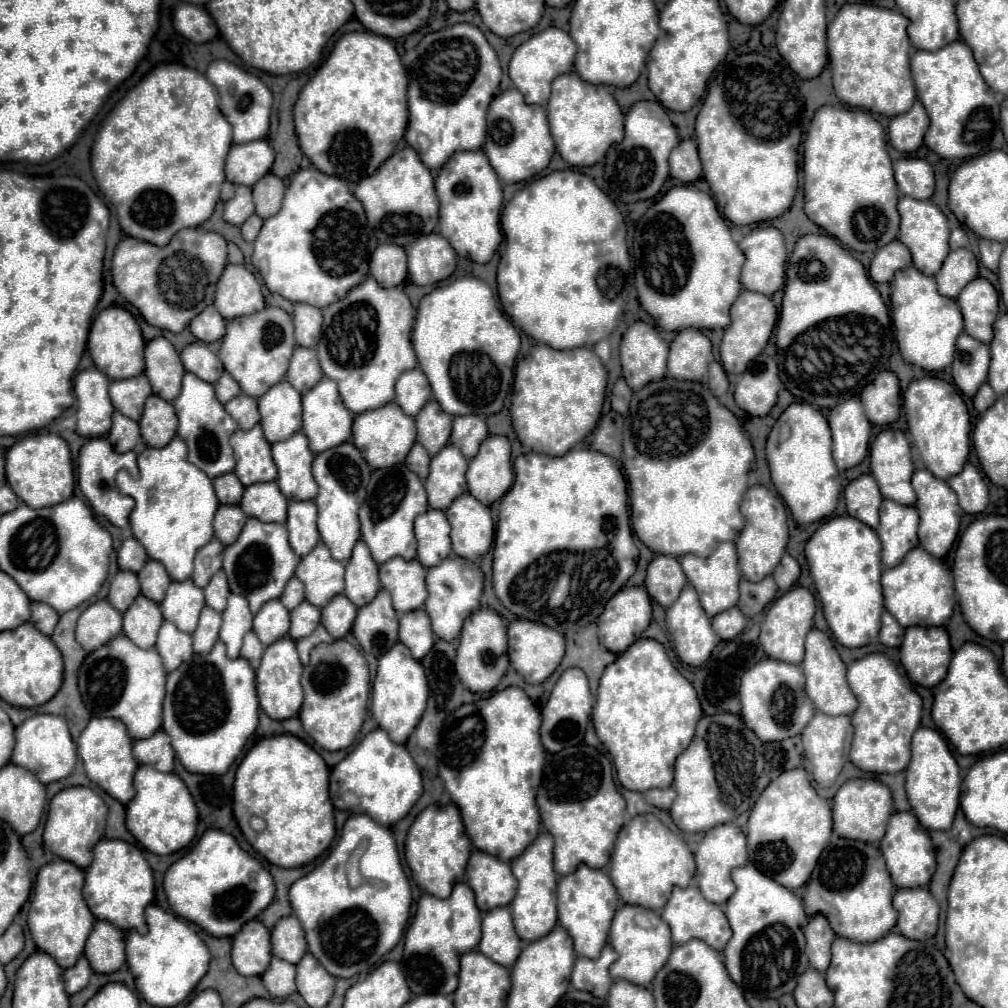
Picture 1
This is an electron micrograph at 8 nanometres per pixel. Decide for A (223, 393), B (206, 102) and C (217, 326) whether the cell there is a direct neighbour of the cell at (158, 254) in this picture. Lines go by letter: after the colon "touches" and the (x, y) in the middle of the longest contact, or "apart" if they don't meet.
A: apart
B: touches (157, 243)
C: touches (197, 314)

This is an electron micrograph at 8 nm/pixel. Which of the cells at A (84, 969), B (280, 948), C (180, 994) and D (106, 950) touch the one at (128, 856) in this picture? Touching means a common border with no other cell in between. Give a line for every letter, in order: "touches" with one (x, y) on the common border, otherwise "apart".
A: apart
B: apart
C: touches (145, 922)
D: touches (112, 923)

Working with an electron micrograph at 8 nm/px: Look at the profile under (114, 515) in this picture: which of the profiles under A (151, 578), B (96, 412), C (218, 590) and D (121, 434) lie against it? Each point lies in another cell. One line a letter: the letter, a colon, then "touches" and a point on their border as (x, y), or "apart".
A: apart
B: touches (97, 436)
C: apart
D: touches (115, 449)

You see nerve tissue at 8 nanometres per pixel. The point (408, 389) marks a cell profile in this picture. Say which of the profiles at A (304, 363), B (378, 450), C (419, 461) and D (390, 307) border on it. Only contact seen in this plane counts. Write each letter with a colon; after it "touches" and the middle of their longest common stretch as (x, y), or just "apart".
A: apart
B: touches (403, 411)
C: apart
D: touches (398, 378)

